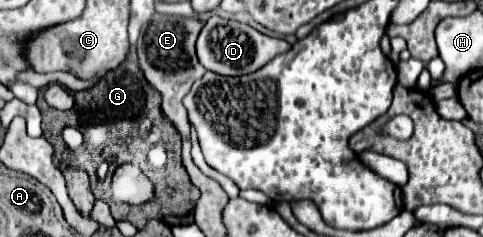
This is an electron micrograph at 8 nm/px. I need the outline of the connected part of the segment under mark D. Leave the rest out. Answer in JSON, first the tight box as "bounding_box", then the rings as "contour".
{"bounding_box":[197,16,291,76],"contour":[[[211,16],[199,38],[197,38],[197,58],[199,62],[215,72],[215,74],[223,74],[223,76],[243,76],[243,74],[251,74],[259,68],[263,68],[263,64],[271,62],[277,54],[283,54],[291,48],[289,42],[279,40],[279,38],[271,38],[265,36],[261,32],[257,32],[255,28],[241,24],[241,22],[233,22],[233,20],[225,20],[219,16]]]}

